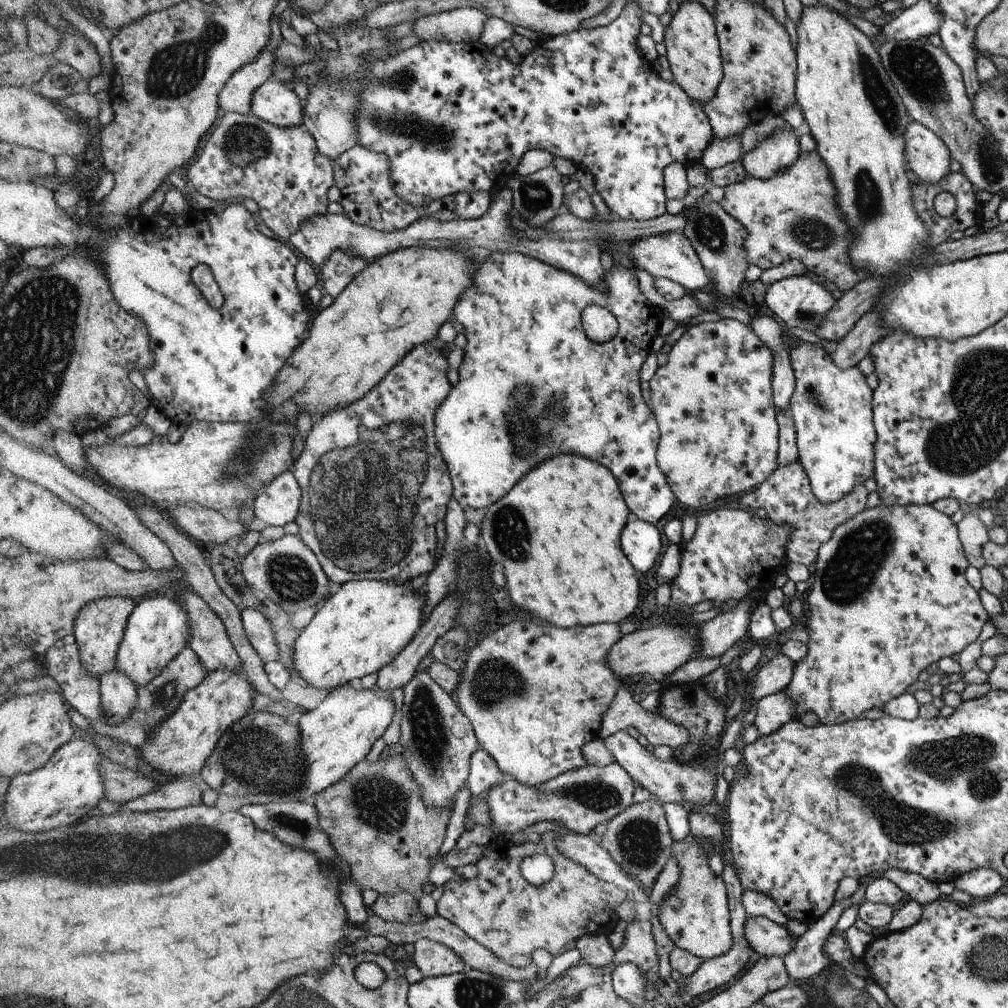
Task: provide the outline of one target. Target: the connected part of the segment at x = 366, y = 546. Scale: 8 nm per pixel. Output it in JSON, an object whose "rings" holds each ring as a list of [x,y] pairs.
{"rings":[[[430,342],[418,345],[416,350],[411,350],[366,397],[314,420],[313,427],[304,442],[302,454],[292,468],[292,472],[303,492],[302,505],[295,522],[299,526],[301,538],[314,551],[320,566],[323,567],[327,577],[333,583],[343,585],[348,581],[376,579],[389,583],[410,584],[413,578],[422,576],[422,574],[428,576],[428,572],[434,568],[434,554],[436,554],[436,548],[438,548],[434,524],[438,520],[446,518],[448,504],[454,499],[454,483],[451,481],[451,473],[448,470],[447,463],[444,462],[443,455],[438,448],[438,439],[435,437],[435,414],[438,412],[439,406],[447,400],[447,396],[452,390],[452,386],[446,378],[448,365],[446,358],[442,356],[438,349],[430,345]]]}

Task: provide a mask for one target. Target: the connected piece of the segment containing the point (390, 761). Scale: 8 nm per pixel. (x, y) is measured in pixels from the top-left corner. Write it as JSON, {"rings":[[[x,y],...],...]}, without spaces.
{"rings":[[[392,752],[386,759],[379,758],[374,760],[374,762],[370,762],[367,759],[362,760],[360,764],[350,770],[350,772],[335,785],[332,785],[328,789],[324,789],[322,793],[318,793],[314,806],[318,813],[319,827],[328,835],[331,845],[337,854],[342,860],[349,864],[354,881],[361,891],[374,890],[374,892],[378,892],[378,894],[392,895],[397,892],[409,892],[417,899],[425,893],[424,886],[430,882],[428,880],[428,874],[430,874],[430,870],[432,870],[432,866],[434,865],[433,859],[438,856],[440,846],[442,846],[442,842],[444,842],[446,828],[453,812],[447,808],[429,807],[427,803],[423,801],[423,790],[407,767],[406,759],[403,757],[402,753],[395,754]]]}

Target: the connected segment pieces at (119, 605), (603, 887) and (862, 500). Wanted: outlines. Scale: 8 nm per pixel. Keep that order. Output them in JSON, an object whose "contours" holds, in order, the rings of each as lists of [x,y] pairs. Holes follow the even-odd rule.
{"contours":[[[[130,597],[100,599],[87,606],[78,617],[75,635],[79,642],[81,659],[87,670],[100,680],[118,666],[117,658],[136,607],[136,602]]],[[[547,832],[540,836],[540,842],[526,842],[522,845],[513,845],[504,840],[492,840],[484,846],[485,854],[475,865],[478,868],[478,877],[466,879],[462,884],[454,880],[444,884],[443,896],[436,902],[437,914],[447,918],[450,922],[459,926],[464,932],[476,942],[491,950],[499,959],[506,964],[524,969],[530,963],[536,962],[536,950],[544,948],[553,956],[564,952],[566,944],[570,940],[576,940],[586,935],[609,935],[617,925],[618,915],[616,908],[624,899],[629,899],[628,892],[618,888],[614,883],[609,883],[595,874],[592,874],[585,866],[566,858],[560,854],[555,845],[556,832]],[[534,854],[549,856],[554,863],[553,877],[543,885],[537,887],[530,884],[520,870],[521,862]]],[[[798,460],[790,464],[778,464],[777,469],[756,490],[743,494],[737,503],[754,510],[764,508],[767,516],[778,524],[791,524],[794,530],[787,544],[787,560],[810,566],[816,560],[820,545],[832,536],[834,529],[867,507],[868,493],[866,486],[860,484],[835,503],[820,502],[811,491],[809,478]]]]}

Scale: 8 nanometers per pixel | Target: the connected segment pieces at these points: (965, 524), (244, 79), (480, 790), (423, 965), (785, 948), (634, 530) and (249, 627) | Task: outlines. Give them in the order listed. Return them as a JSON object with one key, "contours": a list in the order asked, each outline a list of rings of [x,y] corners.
{"contours":[[[[967,509],[964,517],[958,524],[959,537],[963,543],[963,549],[972,567],[981,569],[985,565],[985,558],[982,554],[983,546],[990,541],[988,529],[977,517],[974,511]]],[[[268,47],[253,63],[244,65],[219,94],[219,103],[224,112],[251,113],[253,92],[267,80],[274,78],[274,50]]],[[[484,749],[472,754],[469,777],[466,786],[472,795],[484,796],[491,787],[504,782],[506,773],[500,770],[498,763]]],[[[429,938],[414,942],[413,961],[425,977],[437,977],[461,973],[467,969],[466,960],[451,947]]],[[[748,916],[745,920],[745,934],[751,948],[760,956],[783,957],[792,950],[794,938],[787,928],[763,916]]],[[[637,517],[632,522],[627,521],[623,532],[624,554],[628,554],[636,570],[648,572],[662,552],[662,536],[655,523],[650,524]]],[[[242,609],[239,613],[246,636],[264,664],[267,661],[276,661],[279,648],[272,633],[271,622],[256,609]]]]}

